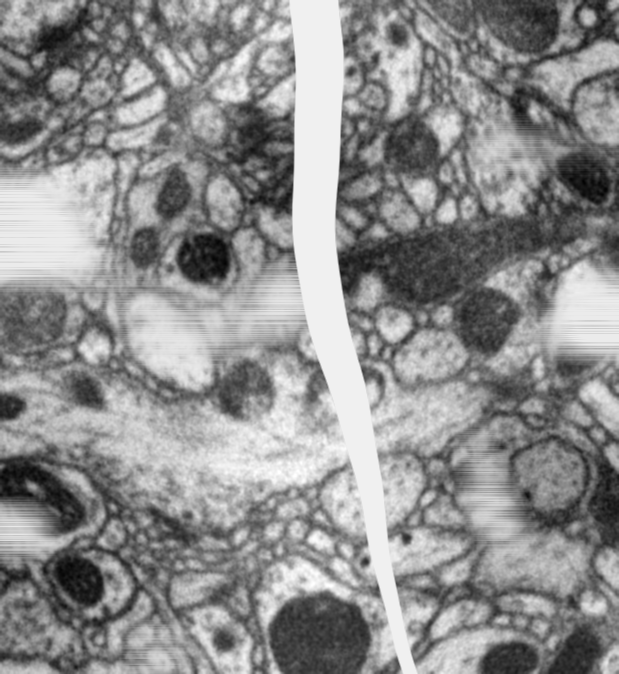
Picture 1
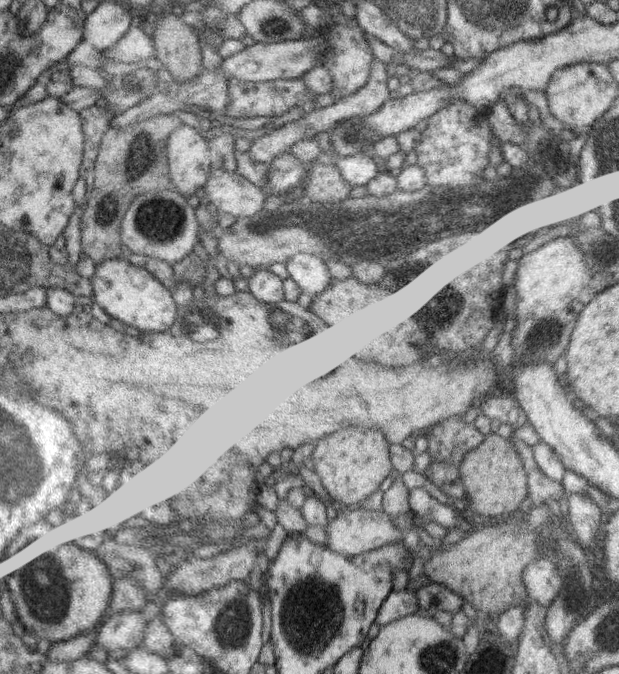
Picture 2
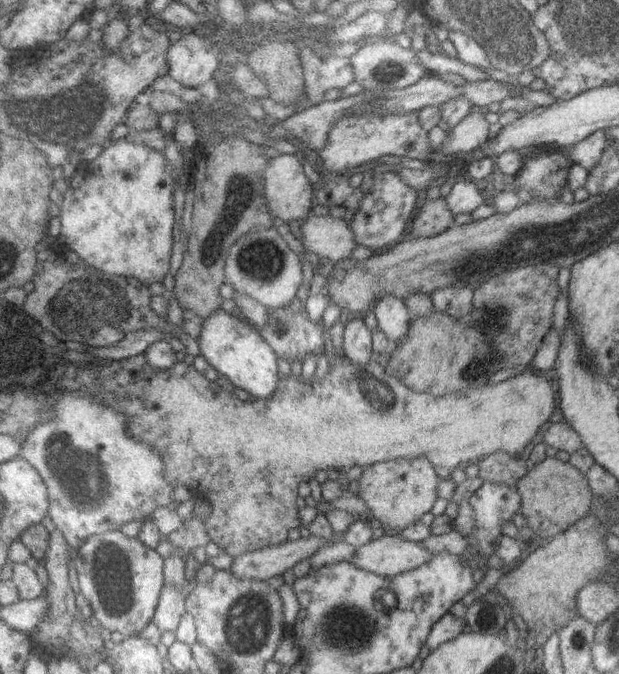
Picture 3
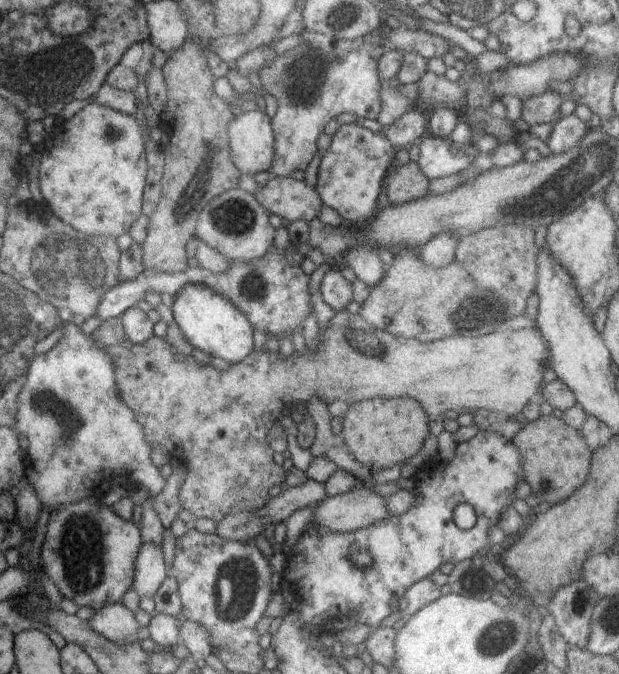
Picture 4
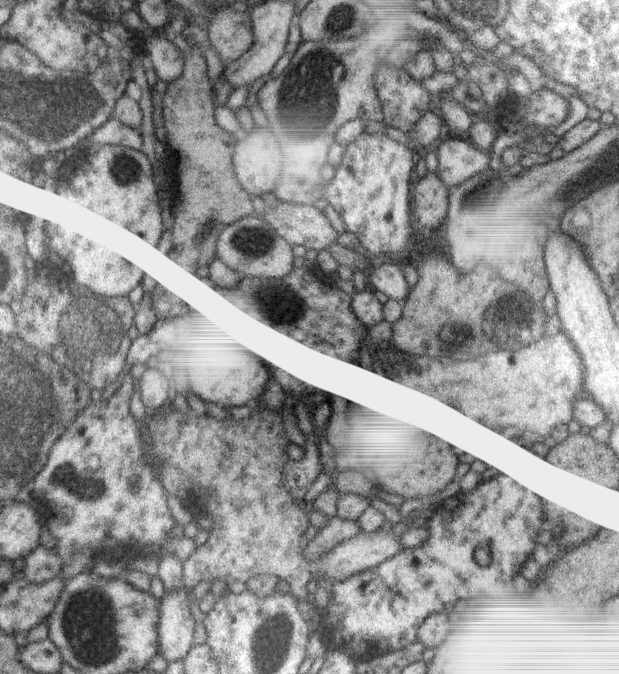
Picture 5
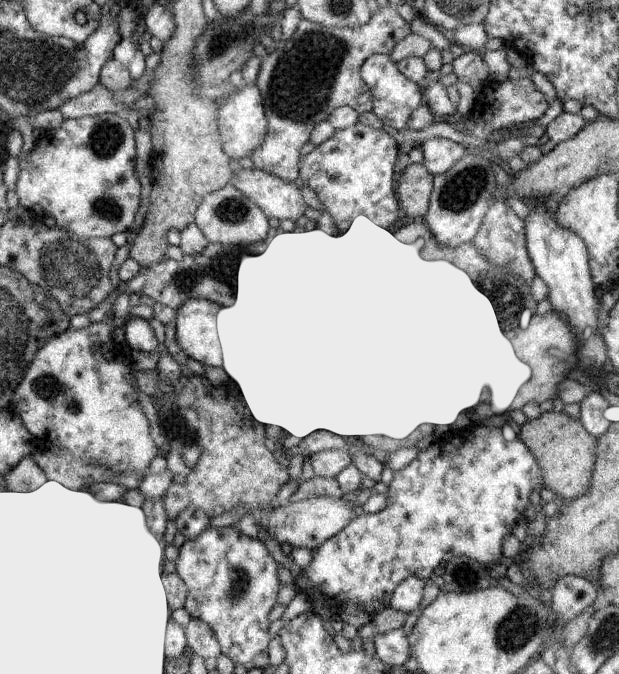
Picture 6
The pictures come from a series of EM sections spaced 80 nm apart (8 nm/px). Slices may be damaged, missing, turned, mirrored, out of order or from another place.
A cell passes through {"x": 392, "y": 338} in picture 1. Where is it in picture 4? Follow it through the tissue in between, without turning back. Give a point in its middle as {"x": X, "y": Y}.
{"x": 364, "y": 261}

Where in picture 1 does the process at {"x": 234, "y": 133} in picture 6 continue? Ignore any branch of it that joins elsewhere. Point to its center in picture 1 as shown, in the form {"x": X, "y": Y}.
{"x": 224, "y": 201}

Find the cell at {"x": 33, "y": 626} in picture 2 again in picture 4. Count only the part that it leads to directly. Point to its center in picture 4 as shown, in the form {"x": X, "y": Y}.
{"x": 91, "y": 553}

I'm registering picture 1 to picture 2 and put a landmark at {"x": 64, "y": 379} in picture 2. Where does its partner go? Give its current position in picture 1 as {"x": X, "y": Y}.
{"x": 101, "y": 441}

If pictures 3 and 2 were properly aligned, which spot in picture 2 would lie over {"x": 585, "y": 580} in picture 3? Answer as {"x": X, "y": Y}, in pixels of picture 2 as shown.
{"x": 535, "y": 558}

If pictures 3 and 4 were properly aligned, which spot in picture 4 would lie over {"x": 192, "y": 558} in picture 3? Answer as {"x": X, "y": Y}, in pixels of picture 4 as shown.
{"x": 171, "y": 526}

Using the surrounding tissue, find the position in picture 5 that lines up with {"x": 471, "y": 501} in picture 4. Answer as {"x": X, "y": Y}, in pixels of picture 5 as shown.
{"x": 489, "y": 542}

